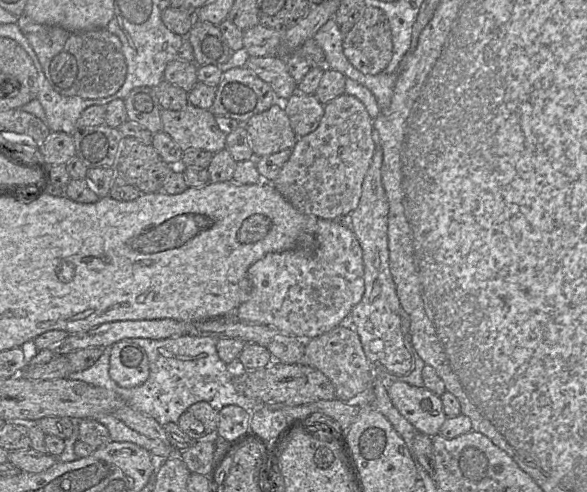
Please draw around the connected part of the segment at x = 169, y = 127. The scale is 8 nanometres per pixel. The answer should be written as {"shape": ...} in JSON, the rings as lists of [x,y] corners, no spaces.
{"shape":[[[188,104],[176,111],[161,109],[160,116],[162,131],[167,133],[183,152],[200,149],[214,154],[226,148],[226,134],[219,129],[215,115],[210,110]]]}

